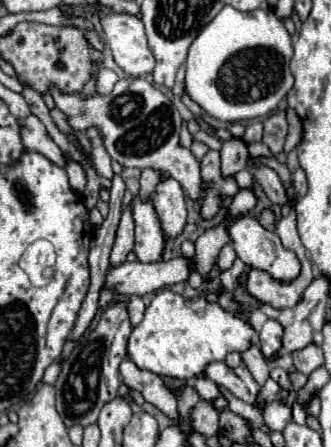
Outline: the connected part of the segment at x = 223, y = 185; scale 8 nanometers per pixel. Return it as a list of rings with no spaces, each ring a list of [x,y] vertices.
[[[208,151],[204,159],[200,161],[200,173],[202,181],[206,183],[206,195],[202,199],[200,207],[200,217],[202,219],[212,219],[218,215],[222,209],[222,203],[226,197],[234,197],[240,187],[234,177],[224,177],[220,171],[220,153],[218,151]]]

